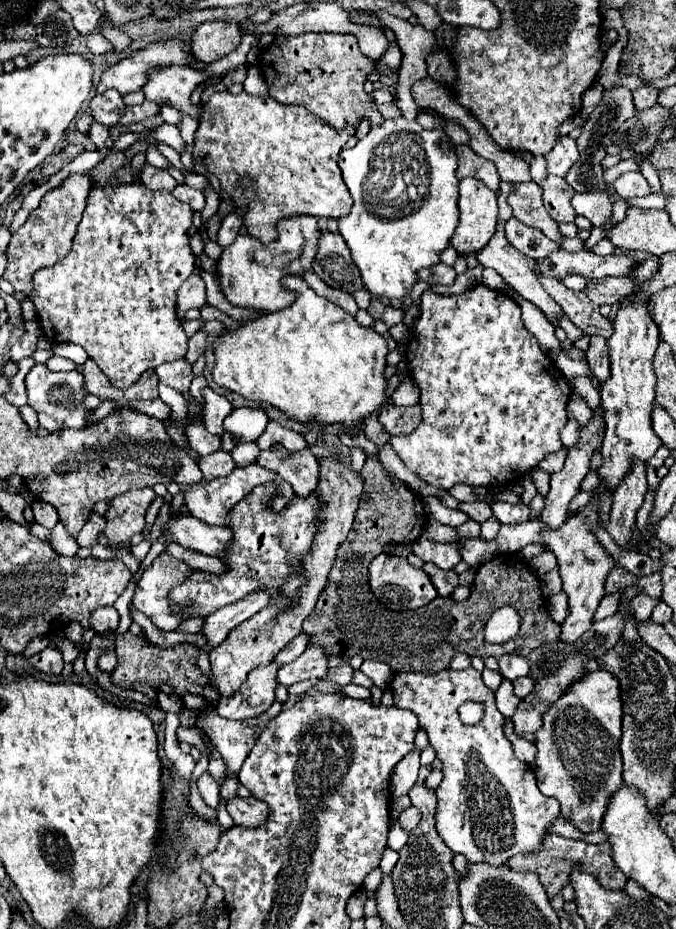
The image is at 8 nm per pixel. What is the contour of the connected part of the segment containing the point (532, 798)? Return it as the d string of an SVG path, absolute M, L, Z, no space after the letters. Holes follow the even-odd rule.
M473 667L463 671L445 669L437 675L421 673L395 673L391 681L393 705L403 709L413 709L419 713L419 725L429 737L429 745L435 749L437 759L443 765L443 781L437 789L437 833L453 853L463 853L469 863L485 861L489 865L501 865L515 853L525 853L539 849L543 835L553 819L559 817L559 803L553 797L545 797L535 781L533 769L527 763L521 763L511 747L511 741L503 733L505 717L495 707L493 691L483 683L481 673ZM463 701L481 701L485 703L485 717L477 725L463 725L457 707Z

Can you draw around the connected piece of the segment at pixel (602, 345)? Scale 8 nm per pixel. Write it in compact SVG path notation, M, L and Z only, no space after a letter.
M591 337L587 349L587 363L599 381L609 379L609 357L607 357L607 343L603 337Z

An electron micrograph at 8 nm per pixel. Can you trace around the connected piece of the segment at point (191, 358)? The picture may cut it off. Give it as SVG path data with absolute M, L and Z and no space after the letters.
M195 333L195 335L189 339L189 349L187 349L185 359L187 359L191 365L201 357L201 353L203 353L203 349L205 349L205 343L207 343L207 335L205 335L205 333Z

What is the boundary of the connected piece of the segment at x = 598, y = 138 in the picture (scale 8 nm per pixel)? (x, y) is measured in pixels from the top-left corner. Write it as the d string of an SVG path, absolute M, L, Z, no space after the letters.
M615 87L611 91L603 93L601 103L595 107L595 111L589 115L581 137L577 139L577 147L579 147L579 161L571 167L571 171L567 173L567 183L575 189L575 191L605 191L605 183L603 183L603 169L601 169L601 159L605 157L605 149L609 147L613 141L613 133L629 119L635 115L635 105L633 105L633 95L627 87Z

